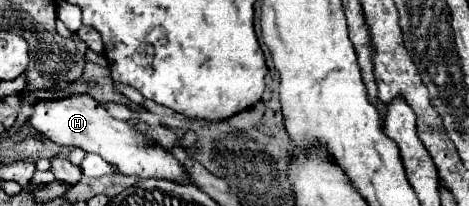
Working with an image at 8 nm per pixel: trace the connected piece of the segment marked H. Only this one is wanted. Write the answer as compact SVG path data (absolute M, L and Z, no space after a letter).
M75 94L55 100L37 100L31 104L31 108L33 114L29 116L29 124L59 146L81 148L85 152L99 154L101 158L117 166L117 170L125 176L171 178L175 182L189 182L183 166L177 162L175 156L165 156L157 146L147 148L145 138L139 138L139 134L135 134L131 126L127 126L127 122L111 118L109 112L87 94Z

